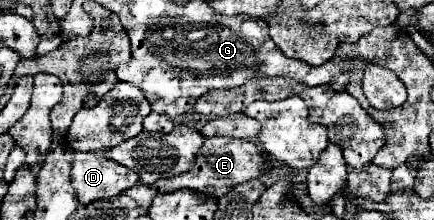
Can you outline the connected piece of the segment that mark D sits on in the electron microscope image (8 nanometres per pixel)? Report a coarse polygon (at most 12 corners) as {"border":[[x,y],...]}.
{"border":[[75,153],[81,203],[115,197],[139,175],[95,153]]}

